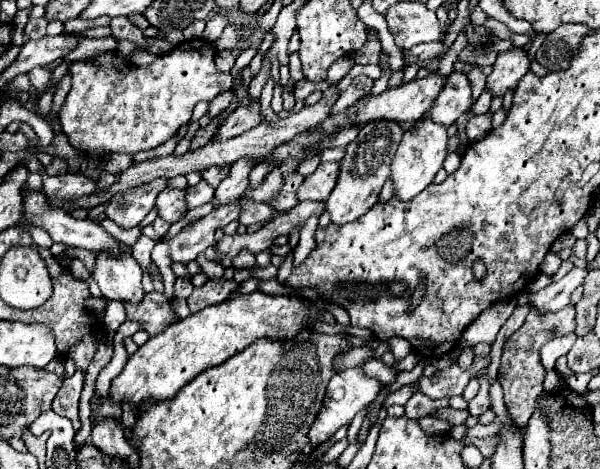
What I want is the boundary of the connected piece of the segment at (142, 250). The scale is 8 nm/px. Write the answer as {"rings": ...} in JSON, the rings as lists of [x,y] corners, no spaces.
{"rings":[[[141,236],[135,244],[133,244],[133,258],[141,264],[143,270],[147,270],[151,266],[151,250],[153,250],[155,242],[149,240],[147,236]]]}

